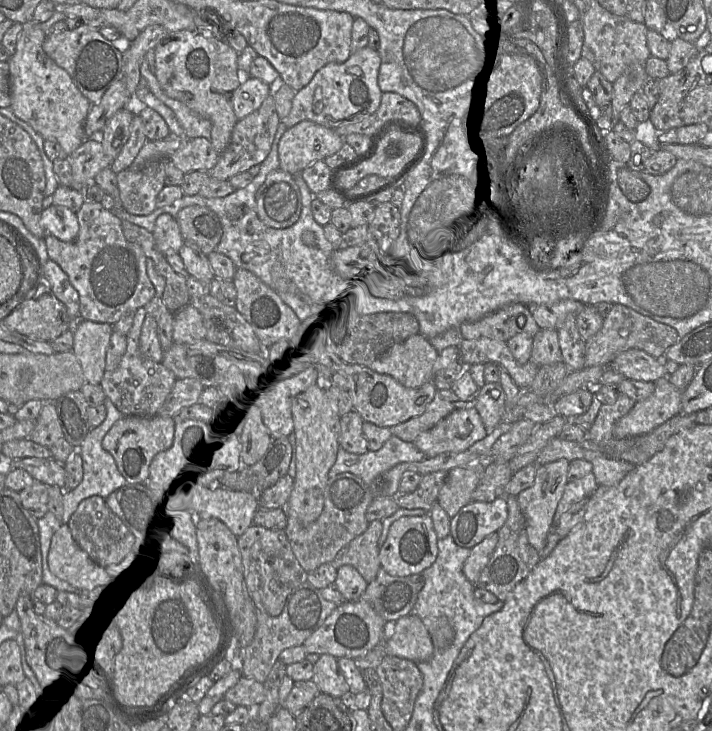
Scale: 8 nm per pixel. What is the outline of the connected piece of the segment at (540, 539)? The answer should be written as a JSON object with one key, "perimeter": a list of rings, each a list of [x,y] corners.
{"perimeter":[[[559,459],[555,462],[537,466],[533,485],[517,495],[520,509],[526,521],[528,539],[538,552],[541,552],[546,546],[549,532],[552,530],[557,506],[568,483],[569,465],[568,460]]]}

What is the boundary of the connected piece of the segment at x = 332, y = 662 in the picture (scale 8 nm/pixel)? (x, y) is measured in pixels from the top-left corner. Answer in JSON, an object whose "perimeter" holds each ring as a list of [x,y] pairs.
{"perimeter":[[[331,654],[320,655],[318,661],[314,664],[312,680],[322,693],[333,697],[349,697],[349,686],[338,666],[338,658]]]}

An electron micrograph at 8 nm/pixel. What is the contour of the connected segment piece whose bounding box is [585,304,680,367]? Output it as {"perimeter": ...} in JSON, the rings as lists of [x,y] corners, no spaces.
{"perimeter":[[[613,304],[611,311],[603,318],[601,329],[585,342],[585,366],[609,367],[619,353],[629,349],[640,349],[662,360],[668,348],[679,339],[677,331],[671,326],[657,322],[625,305]]]}

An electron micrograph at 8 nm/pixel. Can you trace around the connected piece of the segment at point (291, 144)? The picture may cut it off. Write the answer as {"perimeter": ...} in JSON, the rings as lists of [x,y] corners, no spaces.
{"perimeter":[[[304,120],[287,128],[278,144],[279,168],[292,174],[336,153],[344,142],[334,129]]]}

